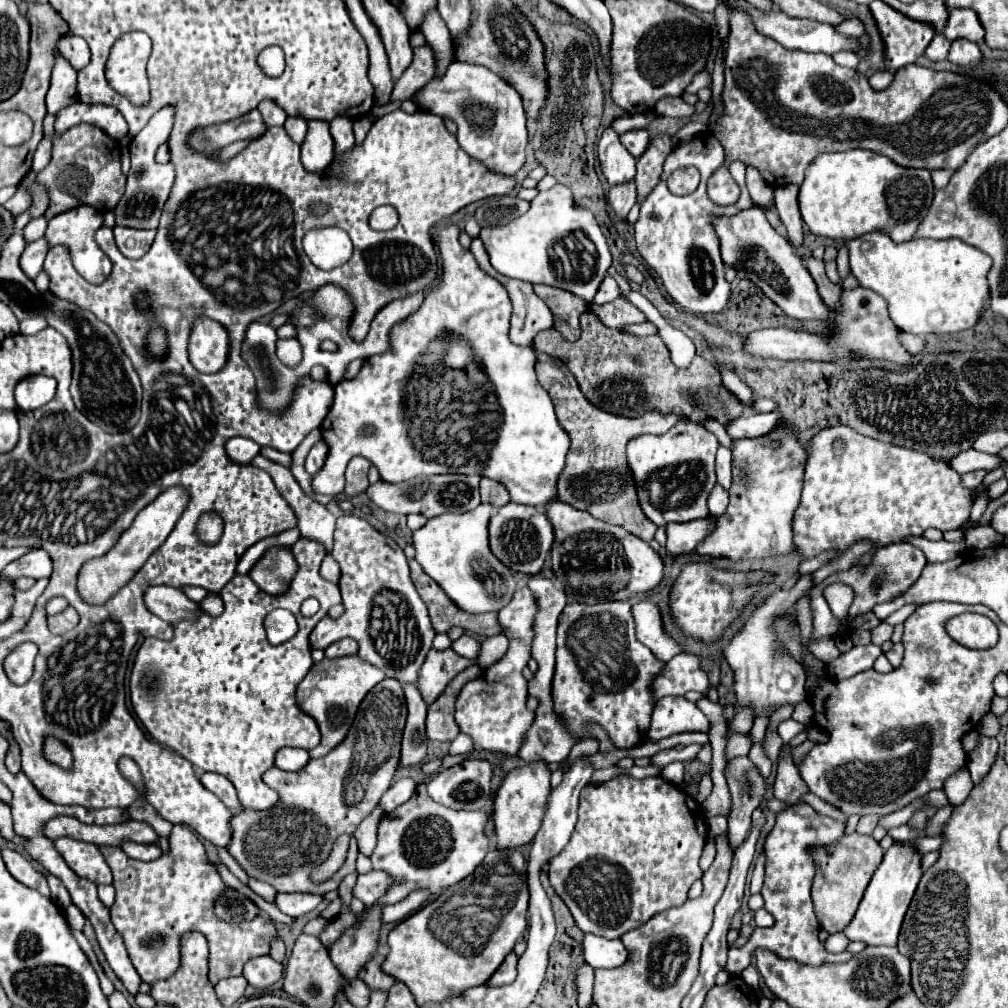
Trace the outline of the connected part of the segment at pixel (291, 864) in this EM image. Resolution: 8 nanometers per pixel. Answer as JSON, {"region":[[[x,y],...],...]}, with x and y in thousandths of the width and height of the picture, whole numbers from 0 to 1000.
{"region":[[[380,674],[362,689],[344,731],[330,745],[318,753],[309,753],[297,765],[283,766],[273,760],[264,765],[260,773],[277,787],[275,799],[263,805],[241,803],[229,813],[231,832],[227,846],[245,868],[259,872],[281,886],[332,884],[340,870],[352,864],[356,844],[350,830],[342,858],[328,872],[313,878],[309,874],[309,864],[326,850],[332,832],[340,826],[350,826],[386,783],[396,761],[402,711],[404,699],[398,678],[394,674]]]}

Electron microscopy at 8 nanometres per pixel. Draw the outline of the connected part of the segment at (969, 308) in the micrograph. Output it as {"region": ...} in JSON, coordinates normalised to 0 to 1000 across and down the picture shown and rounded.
{"region":[[[858,231],[850,237],[840,239],[844,271],[850,275],[854,285],[860,285],[872,293],[876,293],[882,301],[882,311],[886,320],[906,332],[922,332],[922,330],[949,330],[965,324],[971,318],[973,309],[981,297],[979,271],[983,267],[983,255],[957,243],[953,237],[904,237],[898,241],[888,241],[878,231]]]}

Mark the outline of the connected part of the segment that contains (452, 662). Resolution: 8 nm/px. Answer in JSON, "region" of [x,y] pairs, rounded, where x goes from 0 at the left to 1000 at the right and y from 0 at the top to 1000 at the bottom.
{"region":[[[428,644],[422,652],[422,658],[416,666],[416,676],[414,676],[414,684],[420,691],[420,695],[430,697],[439,688],[443,678],[467,658],[471,658],[471,656],[453,652],[453,648],[449,648],[449,644],[441,644],[441,646]]]}

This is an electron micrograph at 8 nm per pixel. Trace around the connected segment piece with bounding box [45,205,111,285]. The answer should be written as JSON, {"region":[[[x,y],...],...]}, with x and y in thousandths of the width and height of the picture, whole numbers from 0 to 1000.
{"region":[[[80,203],[80,205],[74,205],[70,209],[64,209],[57,215],[53,215],[47,223],[47,239],[49,243],[66,243],[68,249],[70,249],[70,257],[72,257],[72,263],[74,267],[80,271],[80,275],[84,275],[88,281],[102,281],[108,271],[110,271],[110,259],[108,255],[102,253],[102,249],[96,245],[96,241],[92,239],[94,235],[94,229],[102,223],[102,213],[100,209],[88,205],[88,203]]]}

